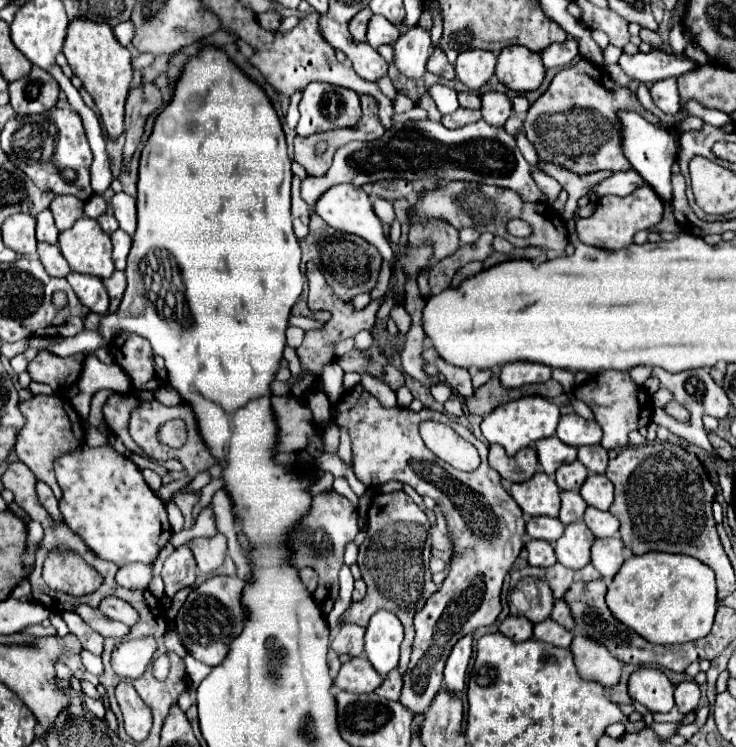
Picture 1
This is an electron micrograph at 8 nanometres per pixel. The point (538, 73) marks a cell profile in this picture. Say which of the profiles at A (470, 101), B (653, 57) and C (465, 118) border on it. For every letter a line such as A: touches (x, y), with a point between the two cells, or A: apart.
A: apart
B: apart
C: apart

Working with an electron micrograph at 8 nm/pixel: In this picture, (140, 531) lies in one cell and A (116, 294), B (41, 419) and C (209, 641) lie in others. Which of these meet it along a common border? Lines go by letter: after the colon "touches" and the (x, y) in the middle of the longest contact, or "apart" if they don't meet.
A: apart
B: touches (54, 467)
C: apart

